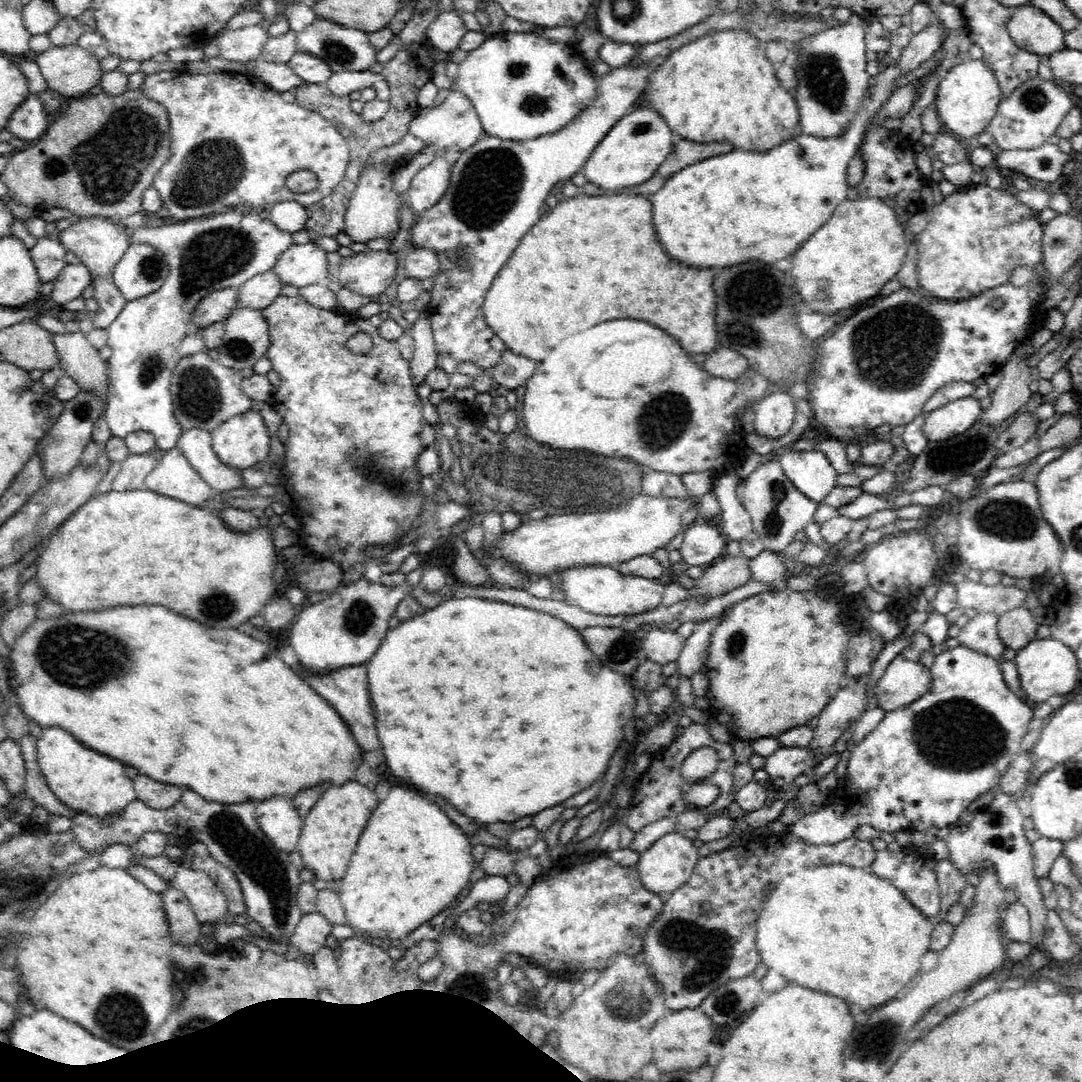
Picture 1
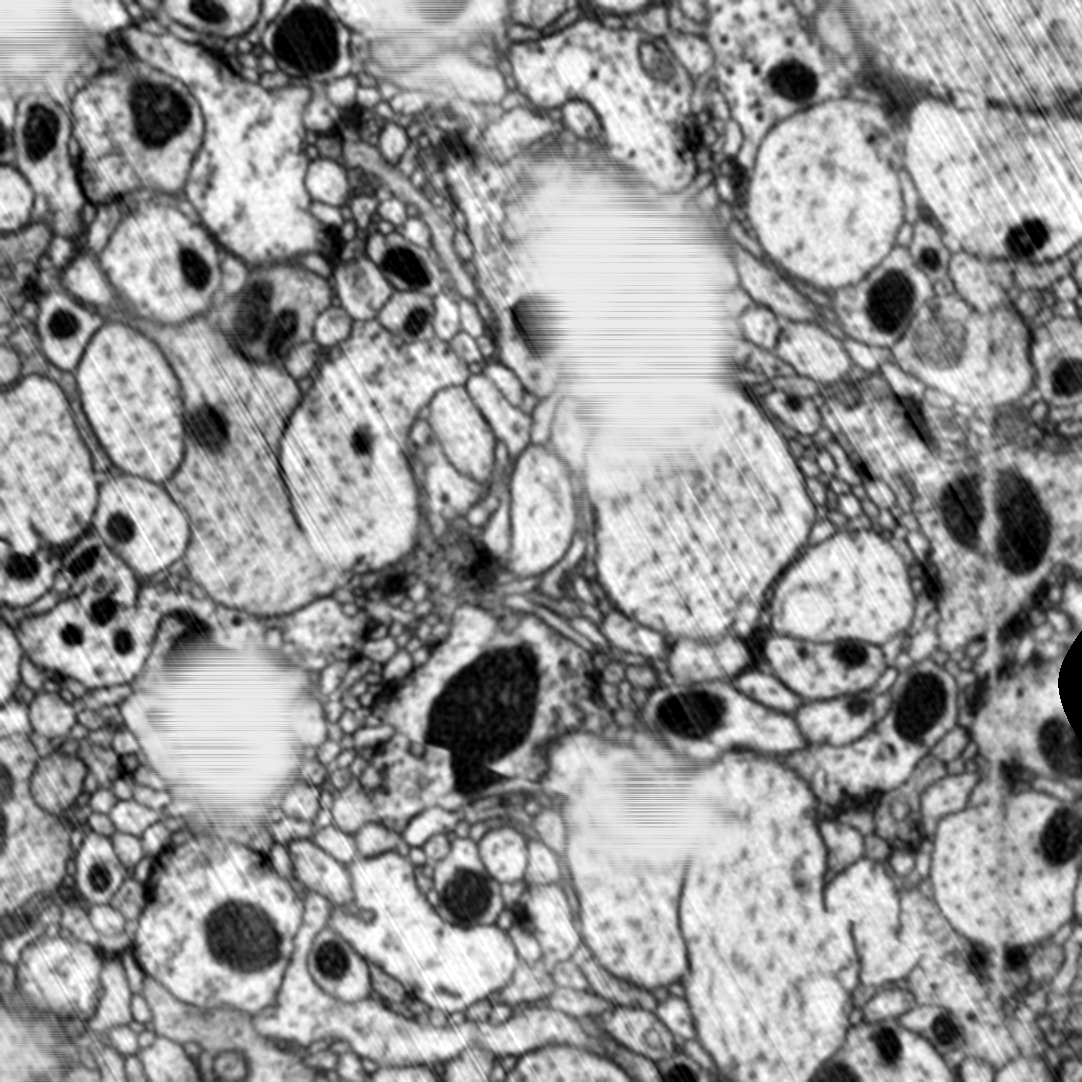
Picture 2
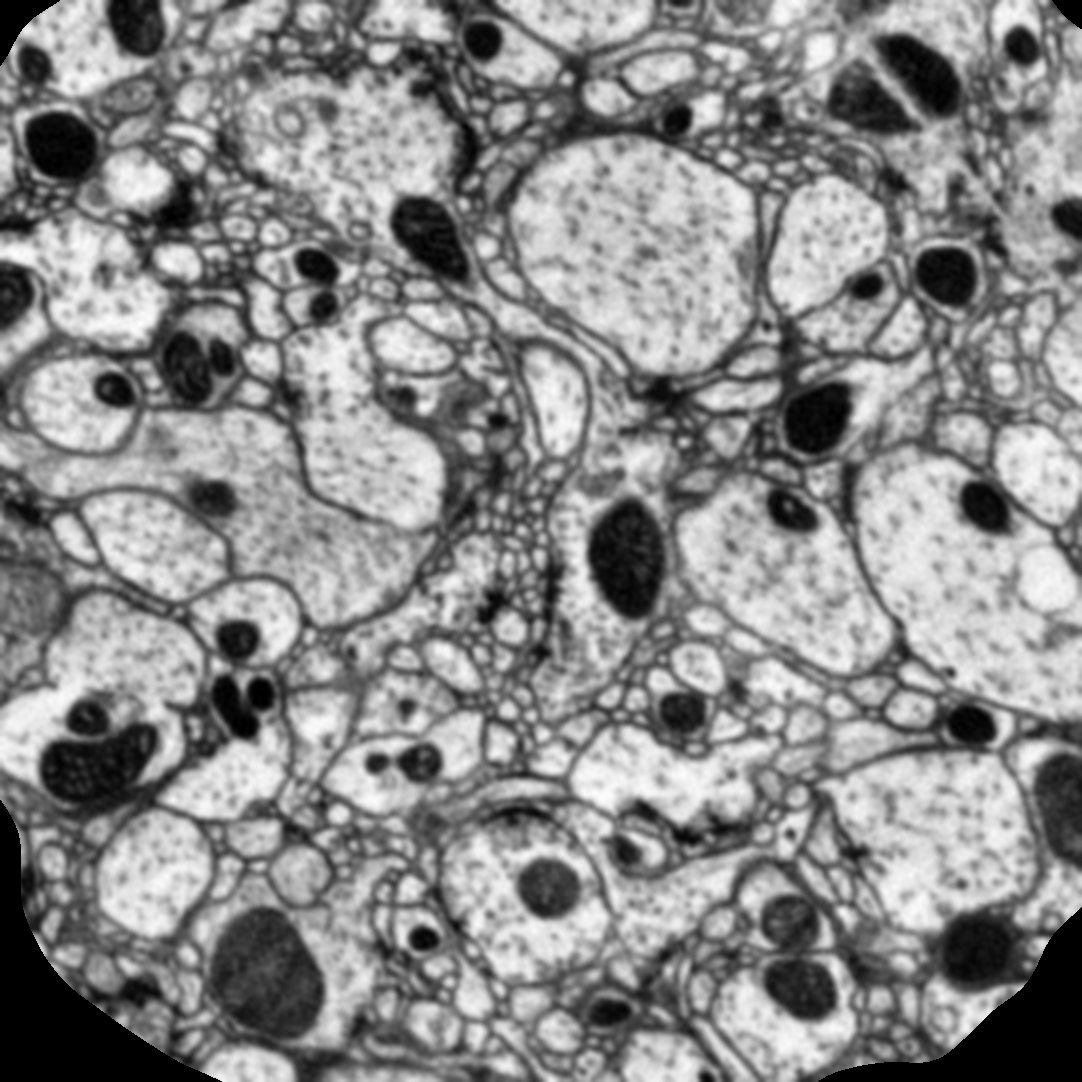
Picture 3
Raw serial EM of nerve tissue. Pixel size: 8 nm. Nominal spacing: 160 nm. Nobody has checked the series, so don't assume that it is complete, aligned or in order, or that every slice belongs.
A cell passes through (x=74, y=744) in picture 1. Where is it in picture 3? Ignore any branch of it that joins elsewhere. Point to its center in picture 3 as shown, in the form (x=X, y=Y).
(x=1036, y=469)

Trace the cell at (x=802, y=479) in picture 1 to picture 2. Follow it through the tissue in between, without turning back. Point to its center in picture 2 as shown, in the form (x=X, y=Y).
(x=364, y=291)

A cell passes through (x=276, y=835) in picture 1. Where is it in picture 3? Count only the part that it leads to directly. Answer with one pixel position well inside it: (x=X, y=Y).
(x=906, y=331)

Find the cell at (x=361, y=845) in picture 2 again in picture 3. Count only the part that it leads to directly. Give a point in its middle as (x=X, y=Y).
(x=579, y=730)

